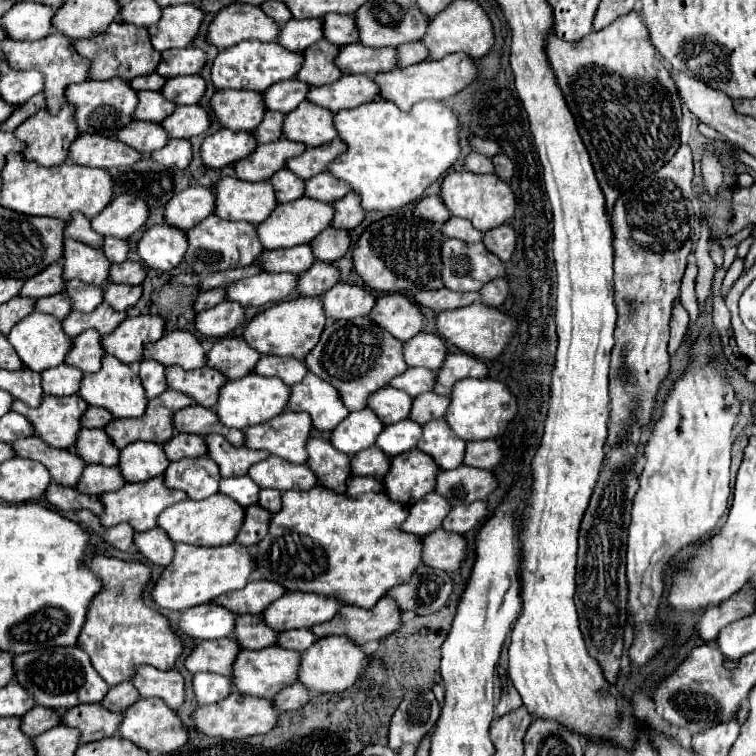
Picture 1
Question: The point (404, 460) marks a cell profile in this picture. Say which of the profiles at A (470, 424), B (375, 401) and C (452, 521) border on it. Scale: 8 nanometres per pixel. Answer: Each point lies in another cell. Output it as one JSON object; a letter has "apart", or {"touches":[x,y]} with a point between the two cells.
{"A":"apart","B":"apart","C":"apart"}

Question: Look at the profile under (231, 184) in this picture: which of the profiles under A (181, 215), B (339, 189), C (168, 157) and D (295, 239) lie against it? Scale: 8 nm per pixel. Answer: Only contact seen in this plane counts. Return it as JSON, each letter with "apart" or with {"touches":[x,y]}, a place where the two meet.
{"A":{"touches":[215,199]},"B":"apart","C":"apart","D":{"touches":[268,215]}}

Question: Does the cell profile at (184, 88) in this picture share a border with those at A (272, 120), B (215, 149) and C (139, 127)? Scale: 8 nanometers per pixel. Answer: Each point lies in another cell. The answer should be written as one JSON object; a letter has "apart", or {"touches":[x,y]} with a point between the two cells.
{"A":"apart","B":"apart","C":"apart"}

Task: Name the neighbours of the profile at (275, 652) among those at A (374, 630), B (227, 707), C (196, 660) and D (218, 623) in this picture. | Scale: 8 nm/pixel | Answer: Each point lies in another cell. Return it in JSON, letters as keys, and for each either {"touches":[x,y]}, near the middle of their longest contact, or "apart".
{"A":"apart","B":{"touches":[252,695]},"C":{"touches":[234,662]},"D":"apart"}

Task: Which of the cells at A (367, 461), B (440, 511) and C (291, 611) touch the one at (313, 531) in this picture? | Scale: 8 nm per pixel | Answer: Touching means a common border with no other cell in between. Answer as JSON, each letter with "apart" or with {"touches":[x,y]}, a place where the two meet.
{"A":{"touches":[368,475]},"B":{"touches":[408,531]},"C":{"touches":[317,594]}}

